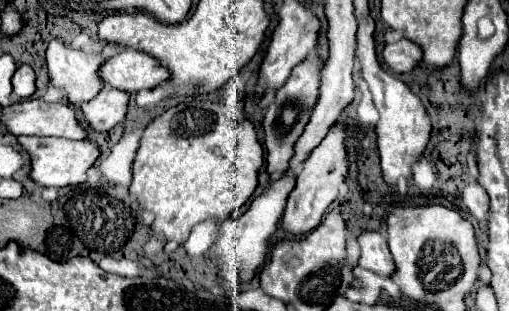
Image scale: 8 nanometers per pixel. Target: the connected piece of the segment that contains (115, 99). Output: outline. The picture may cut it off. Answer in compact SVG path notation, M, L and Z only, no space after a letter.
M104 86L96 98L84 102L80 108L84 112L84 120L96 132L106 132L124 120L128 96L112 86Z

